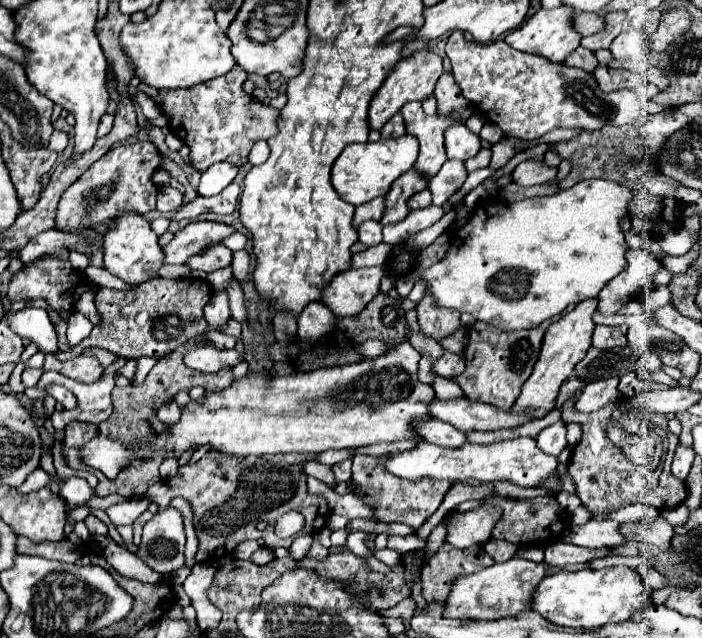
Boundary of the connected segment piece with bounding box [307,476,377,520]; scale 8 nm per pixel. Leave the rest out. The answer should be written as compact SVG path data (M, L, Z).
M307 478L307 486L309 486L309 492L311 494L325 494L325 498L329 500L329 510L331 514L341 514L341 516L347 516L349 520L353 518L367 518L367 520L377 520L375 514L373 514L373 508L369 504L363 502L363 498L355 496L355 494L337 494L335 490L331 490L329 486L325 486L323 482L315 480L315 478Z

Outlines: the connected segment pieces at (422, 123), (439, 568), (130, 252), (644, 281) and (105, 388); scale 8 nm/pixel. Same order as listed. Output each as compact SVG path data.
M421 102L405 104L405 108L401 108L401 114L405 120L407 134L415 136L419 142L419 156L415 160L415 170L425 178L433 178L447 160L443 132L455 120L441 120L439 116L427 116L421 108Z
M443 544L435 554L435 560L429 560L421 571L421 594L427 604L443 602L449 594L449 584L463 574L473 574L481 568L491 566L491 556L483 546L473 546L467 550L457 550L449 544Z
M123 212L107 222L107 232L103 234L103 268L113 276L119 276L131 284L147 282L155 278L157 268L161 268L161 252L163 250L157 244L157 236L145 216L137 212Z
M631 250L625 252L627 266L621 274L617 274L599 296L599 310L603 314L615 314L625 302L633 298L633 292L639 292L643 286L651 284L651 274L661 266L659 260L649 256L647 250Z
M127 360L127 364L123 368L119 368L115 374L103 374L97 382L93 384L81 384L77 380L65 378L59 372L45 372L39 384L39 390L45 388L45 384L61 384L65 388L69 388L77 400L79 406L71 412L71 410L61 410L61 412L53 412L51 422L55 422L55 428L63 430L69 422L79 420L79 422L91 422L91 424L99 424L103 420L107 420L113 411L111 390L115 386L117 376L125 376L129 380L133 380L137 372L137 362L135 360Z

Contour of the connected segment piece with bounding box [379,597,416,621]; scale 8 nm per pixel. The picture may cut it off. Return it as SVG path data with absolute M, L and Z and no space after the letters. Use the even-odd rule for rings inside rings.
M405 598L398 605L387 610L380 610L379 614L387 617L401 618L403 621L410 620L414 614L416 602L411 598Z

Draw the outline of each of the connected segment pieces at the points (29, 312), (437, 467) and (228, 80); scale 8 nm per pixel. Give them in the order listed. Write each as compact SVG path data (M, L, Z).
M25 308L11 316L11 328L21 336L29 338L43 350L45 354L57 350L57 336L55 328L43 308Z
M513 438L491 446L463 444L461 448L441 448L437 444L421 442L413 450L389 454L387 470L405 480L421 480L429 476L435 480L463 482L467 478L477 478L479 482L507 480L521 488L539 488L543 482L557 476L557 458L541 452L533 438Z
M235 66L225 76L207 80L187 90L169 90L159 104L163 116L169 120L169 130L191 148L195 170L205 172L217 162L231 162L235 166L247 164L247 156L257 140L269 140L277 132L279 110L259 102L243 90L247 72Z

